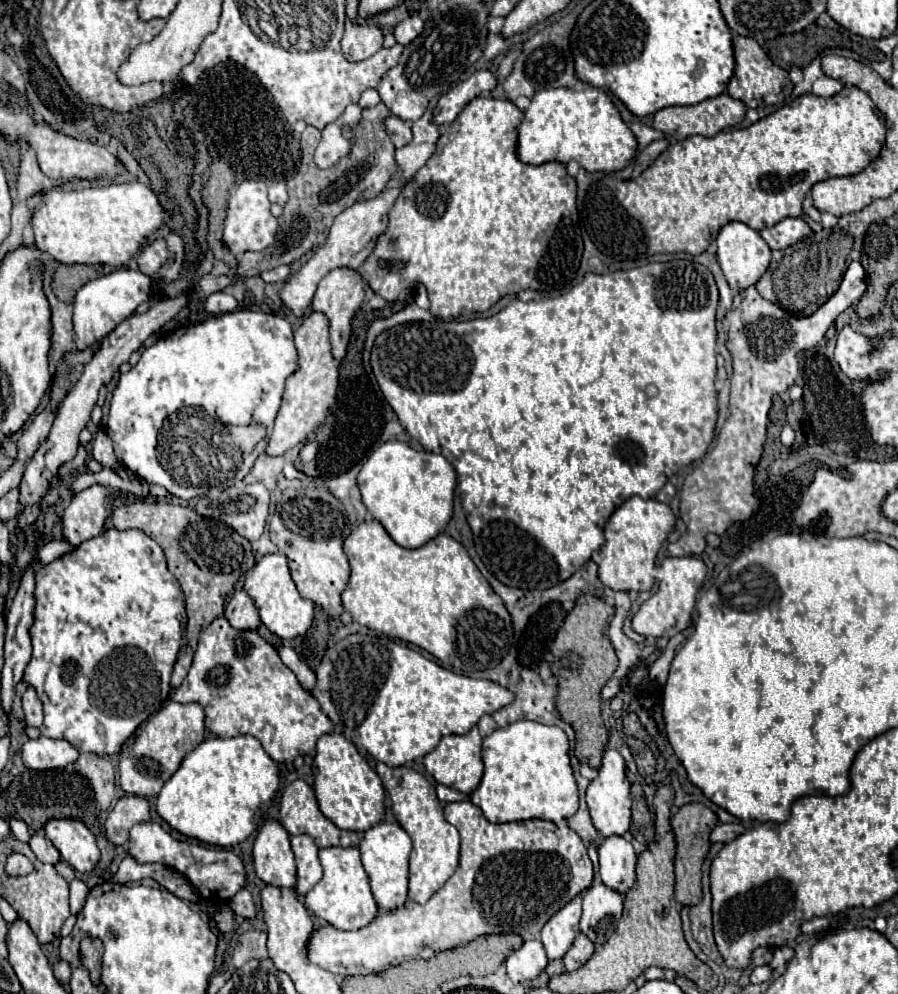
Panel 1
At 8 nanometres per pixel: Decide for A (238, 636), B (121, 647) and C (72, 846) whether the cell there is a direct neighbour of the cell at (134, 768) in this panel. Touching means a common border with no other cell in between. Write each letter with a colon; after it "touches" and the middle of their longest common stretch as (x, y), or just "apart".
A: touches (195, 702)
B: touches (139, 725)
C: apart

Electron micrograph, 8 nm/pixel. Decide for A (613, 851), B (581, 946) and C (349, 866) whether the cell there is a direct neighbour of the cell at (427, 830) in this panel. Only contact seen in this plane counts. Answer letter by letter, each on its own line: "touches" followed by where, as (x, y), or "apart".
A: apart
B: apart
C: apart

